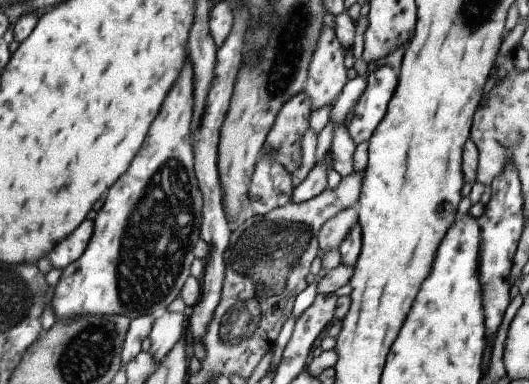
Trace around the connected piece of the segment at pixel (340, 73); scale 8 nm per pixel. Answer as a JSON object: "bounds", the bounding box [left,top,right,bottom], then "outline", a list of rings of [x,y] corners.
{"bounds":[303,26,348,113],"outline":[[[322,26],[303,88],[311,101],[309,113],[320,107],[330,106],[340,95],[344,83],[348,80],[343,61],[344,51],[333,29]]]}

